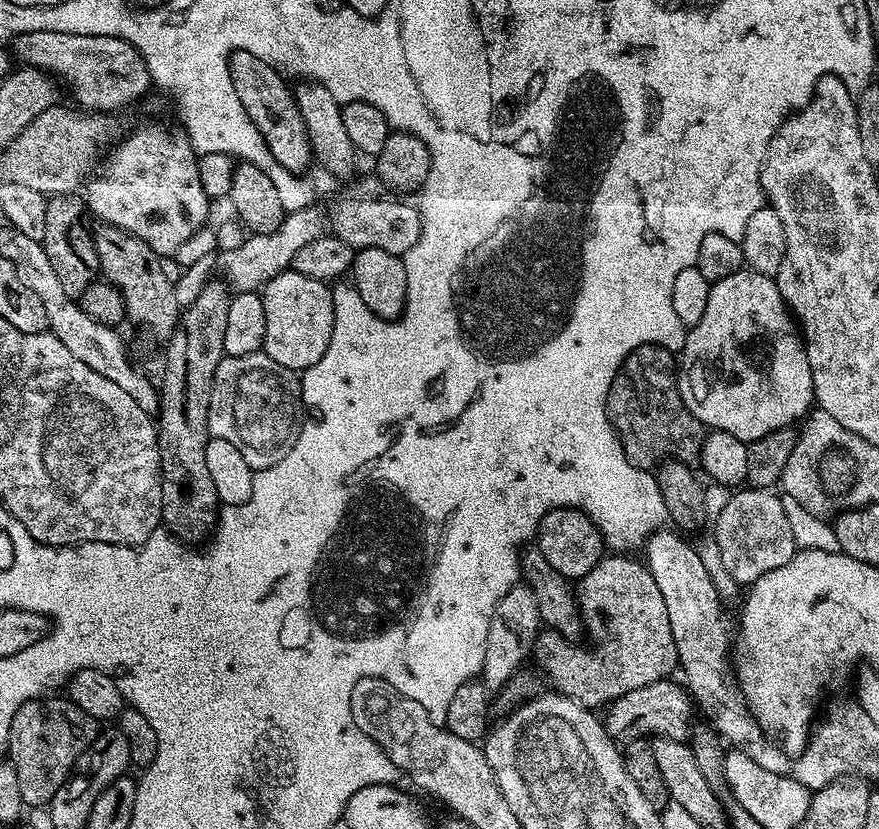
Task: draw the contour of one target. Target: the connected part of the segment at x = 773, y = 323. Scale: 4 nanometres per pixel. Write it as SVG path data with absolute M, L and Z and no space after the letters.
M741 270L730 274L730 278L722 278L717 284L711 285L709 297L706 301L706 311L704 311L701 321L692 326L687 335L683 337L682 349L683 348L684 353L679 353L678 356L678 379L680 381L682 402L686 402L690 414L694 414L694 418L701 420L705 429L734 434L734 438L751 442L762 438L766 434L770 434L774 430L787 428L795 425L797 422L803 421L813 407L814 382L810 374L810 362L804 349L802 333L788 305L784 303L775 279L771 276L763 276L762 273L756 273L751 270Z

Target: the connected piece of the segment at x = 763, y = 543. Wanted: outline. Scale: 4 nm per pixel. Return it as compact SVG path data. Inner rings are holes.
M741 487L729 495L722 514L714 517L716 549L722 558L722 566L726 566L726 574L730 574L730 578L734 578L737 585L751 586L755 580L762 578L762 574L778 570L778 566L786 566L786 562L790 562L790 558L794 558L798 550L798 539L790 532L790 524L786 520L781 497L774 493L776 492L767 488Z

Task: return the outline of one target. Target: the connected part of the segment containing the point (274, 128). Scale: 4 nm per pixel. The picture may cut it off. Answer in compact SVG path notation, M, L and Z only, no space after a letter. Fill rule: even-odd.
M237 49L230 55L228 70L238 99L246 114L260 130L276 161L290 171L300 172L308 162L311 163L311 146L308 131L297 108L295 93L290 86L288 88L283 73L272 68L257 55Z

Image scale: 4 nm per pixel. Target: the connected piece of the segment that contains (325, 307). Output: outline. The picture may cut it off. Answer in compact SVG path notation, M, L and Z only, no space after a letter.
M289 270L275 276L262 290L266 306L266 338L262 350L274 358L278 366L286 366L291 372L300 374L304 369L314 366L322 354L326 354L326 346L330 346L330 338L334 334L334 310L338 306L338 300L332 297L328 288L331 287L323 280L306 278L306 274Z

